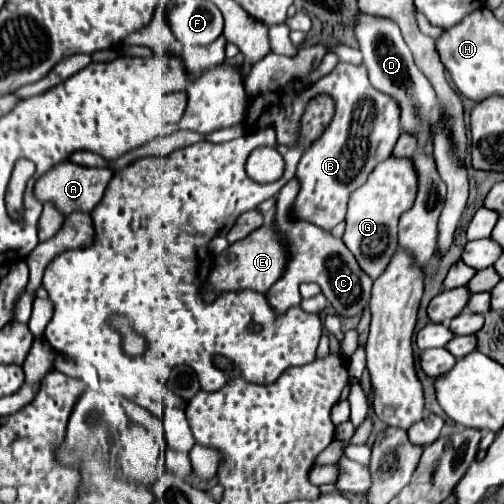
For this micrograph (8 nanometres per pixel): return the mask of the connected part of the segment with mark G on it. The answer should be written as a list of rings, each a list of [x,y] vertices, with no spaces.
[[[389,157],[381,161],[365,185],[361,185],[347,205],[345,233],[343,243],[355,255],[359,267],[371,277],[377,279],[389,265],[393,253],[397,251],[397,223],[401,213],[409,211],[417,193],[417,177],[411,167],[411,159]]]

